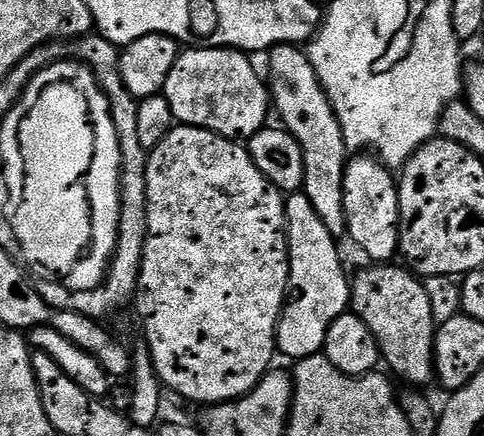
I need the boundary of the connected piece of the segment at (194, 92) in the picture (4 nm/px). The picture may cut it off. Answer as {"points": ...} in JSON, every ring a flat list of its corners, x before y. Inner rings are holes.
{"points":[[187,48,180,54,170,71,162,94,170,102,171,111,183,126,202,128,224,138,246,141,263,128,269,119,271,92,263,76,258,75,245,52,232,48]]}

